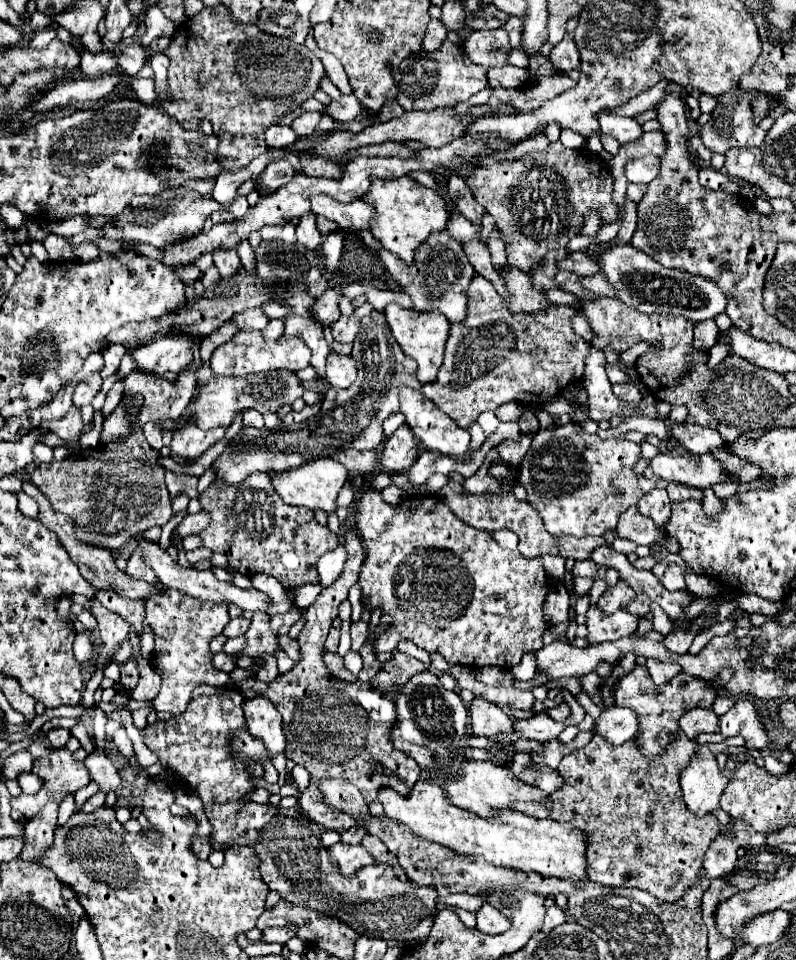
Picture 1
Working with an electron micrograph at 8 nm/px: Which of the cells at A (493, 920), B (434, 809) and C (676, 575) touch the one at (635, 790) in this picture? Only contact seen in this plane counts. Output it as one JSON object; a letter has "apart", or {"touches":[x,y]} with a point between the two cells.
{"A":"apart","B":{"touches":[570,826]},"C":"apart"}

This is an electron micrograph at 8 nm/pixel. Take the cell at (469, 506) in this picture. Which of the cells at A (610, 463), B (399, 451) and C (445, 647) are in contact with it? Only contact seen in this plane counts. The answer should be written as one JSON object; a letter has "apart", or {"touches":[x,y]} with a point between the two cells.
{"A":{"touches":[556,535]},"B":"apart","C":{"touches":[459,517]}}

